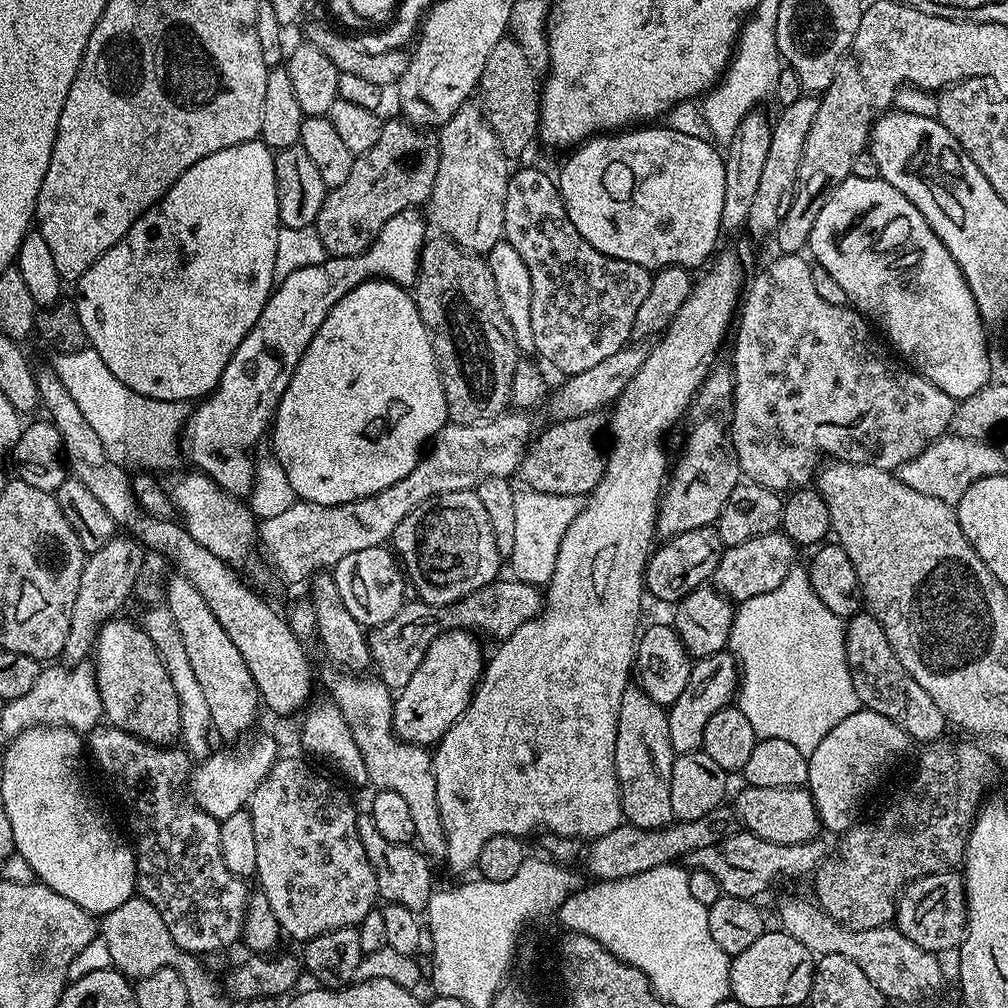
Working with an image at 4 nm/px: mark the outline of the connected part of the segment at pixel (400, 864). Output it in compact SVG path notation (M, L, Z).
M370 814L356 817L358 838L362 838L362 850L366 850L366 858L374 870L376 891L381 901L398 906L406 906L411 912L423 913L428 907L434 891L432 885L432 868L429 857L419 847L412 844L395 844L382 838L378 826L374 826L374 818Z

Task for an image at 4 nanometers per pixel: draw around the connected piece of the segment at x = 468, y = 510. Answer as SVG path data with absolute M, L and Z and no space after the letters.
M472 490L442 494L418 506L418 510L406 514L406 518L398 522L398 530L394 530L390 544L406 573L411 591L413 588L416 591L413 593L425 604L433 606L456 604L463 596L468 596L474 590L491 584L501 575L502 557L494 542L494 530L490 526L490 518L486 518L486 509Z

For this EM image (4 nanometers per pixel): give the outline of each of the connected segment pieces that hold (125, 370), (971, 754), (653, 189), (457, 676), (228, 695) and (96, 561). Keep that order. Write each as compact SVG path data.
M257 138L250 142L242 142L238 146L230 146L226 150L218 150L218 154L210 154L210 158L202 158L202 162L194 162L174 186L153 208L148 208L126 230L126 234L106 254L86 270L79 280L75 281L76 296L74 303L78 310L78 318L82 318L82 330L86 330L86 338L90 347L106 362L110 374L118 378L130 390L142 394L146 398L159 400L174 400L177 402L199 401L216 388L222 378L222 370L230 362L234 350L242 346L242 338L250 334L254 322L258 322L258 314L266 306L268 297L272 295L274 287L274 254L278 250L278 234L282 227L278 214L278 194L276 193L276 175L273 149L267 148L264 141Z
M948 739L931 741L916 764L916 773L908 789L881 816L865 824L853 824L843 833L840 853L833 860L825 859L816 869L815 903L827 916L834 918L834 922L850 930L870 930L891 925L896 915L898 897L912 881L935 872L955 869L963 861L972 823L976 821L980 806L989 795L988 787L996 780L998 765L981 745L979 748L964 740Z
M636 126L631 130L621 130L615 134L601 134L590 140L585 140L571 153L573 156L561 166L560 176L558 175L560 197L566 206L566 214L570 214L570 222L574 222L574 230L578 230L578 234L582 234L582 238L586 238L586 242L590 242L590 246L594 246L594 250L598 250L610 258L634 262L649 270L673 266L689 270L697 270L696 268L700 267L703 269L713 259L714 253L717 251L717 249L715 250L716 243L719 242L720 236L722 237L724 226L722 202L726 199L725 157L715 147L719 148L711 139L703 140L702 138L690 137L667 126Z
M457 630L454 632L443 632L426 650L418 670L410 674L410 682L406 682L404 688L399 689L398 695L392 702L392 728L396 731L399 740L405 740L407 744L419 744L421 746L435 746L440 739L450 730L450 726L466 710L466 706L472 700L472 694L480 677L484 675L486 663L486 652L480 649L480 644L471 632Z
M173 574L168 580L168 589L164 592L163 603L167 605L179 633L182 634L183 645L186 646L187 657L191 667L202 686L203 694L210 706L210 718L215 735L224 740L236 740L244 736L252 728L256 715L262 712L260 691L234 642L230 642L230 634L222 630L222 622L214 618L214 610L206 606L206 598L194 590L194 586L183 574Z
M123 535L113 536L102 550L91 553L84 561L84 569L78 582L78 598L74 598L74 614L70 618L70 634L66 634L66 646L62 653L65 665L75 666L89 659L100 625L113 619L119 613L116 611L132 596L132 587L144 568L146 552L135 539Z

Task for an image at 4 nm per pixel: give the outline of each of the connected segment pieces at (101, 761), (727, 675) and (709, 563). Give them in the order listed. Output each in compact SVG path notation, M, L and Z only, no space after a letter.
M97 726L87 733L86 748L120 791L120 800L128 815L128 828L132 831L130 844L136 853L136 892L162 914L170 938L174 938L182 951L201 958L207 957L207 952L220 952L230 947L235 940L237 943L244 930L250 888L245 881L230 874L226 862L222 862L222 845L218 843L220 821L197 808L185 796L188 777L194 767L189 755L180 746L152 744L111 726Z
M725 650L713 656L701 656L693 663L690 682L686 682L686 690L678 694L676 701L667 709L670 722L670 742L672 751L697 751L702 745L702 734L706 722L718 714L718 710L729 707L738 692L740 670L738 661L731 651Z
M715 527L686 530L686 534L667 537L664 544L655 549L648 558L648 569L644 572L646 592L656 600L679 602L686 594L696 588L705 587L711 581L714 570L723 554L725 544L720 540L720 533Z

